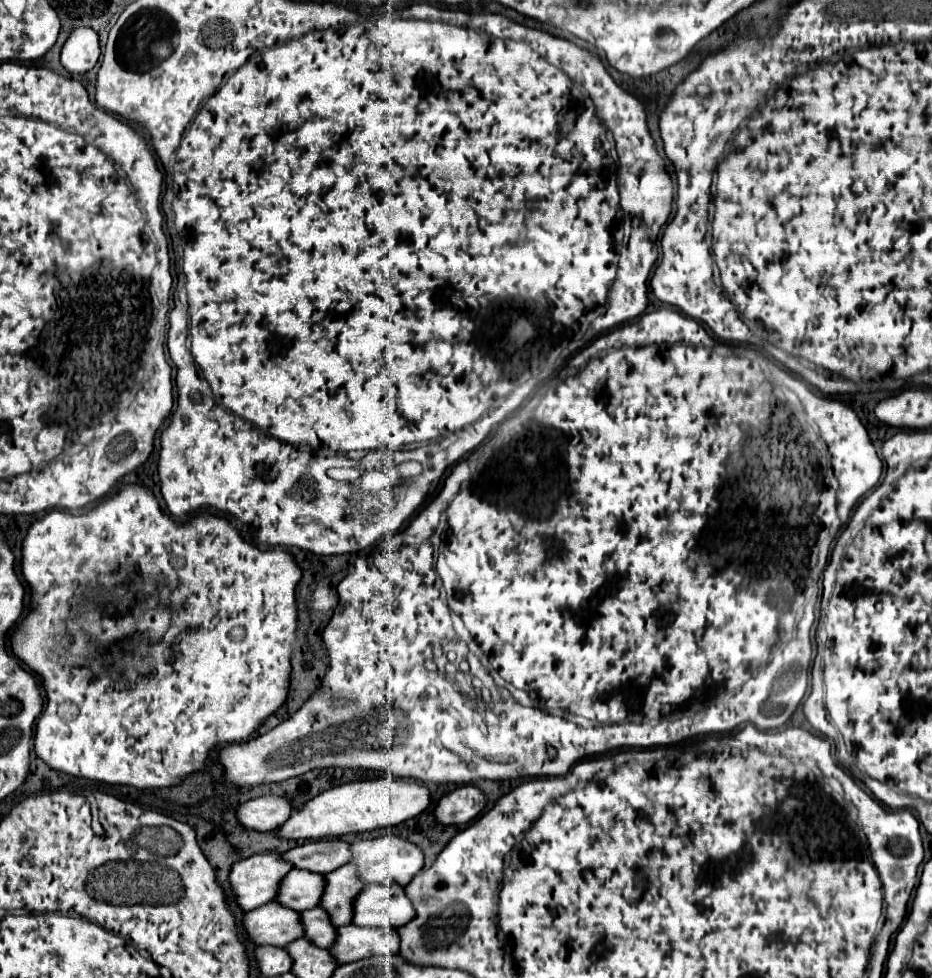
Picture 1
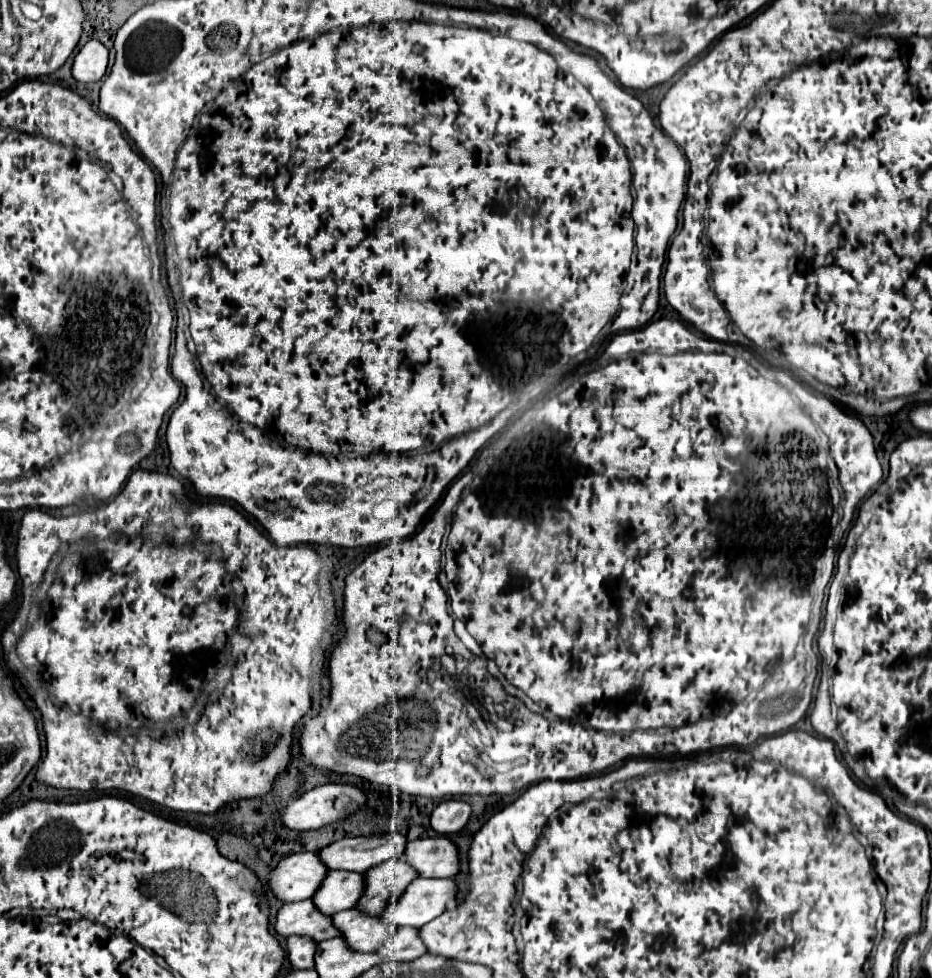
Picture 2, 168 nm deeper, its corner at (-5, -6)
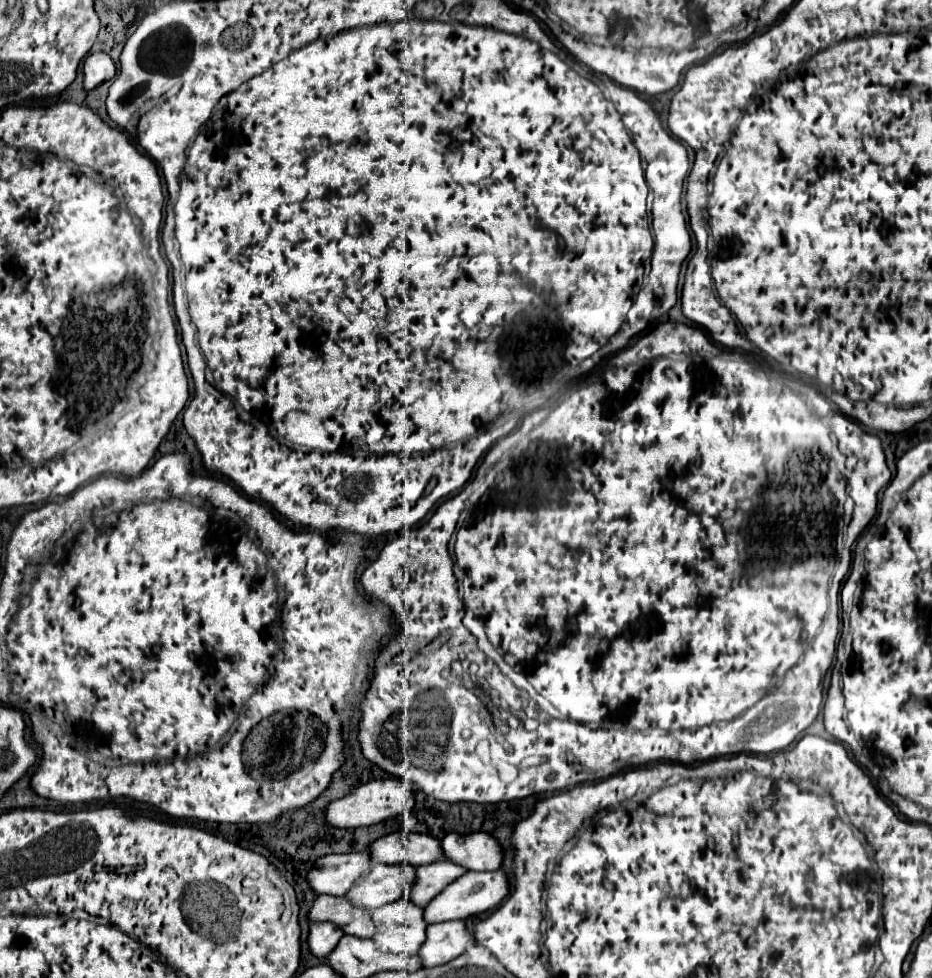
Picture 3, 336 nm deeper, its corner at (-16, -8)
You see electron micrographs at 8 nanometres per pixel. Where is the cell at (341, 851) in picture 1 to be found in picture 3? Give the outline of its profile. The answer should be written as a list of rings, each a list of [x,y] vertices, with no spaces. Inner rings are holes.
[[[392,833],[372,843],[370,847],[372,859],[376,863],[410,863],[410,865],[428,865],[440,857],[444,857],[444,849],[440,849],[440,839],[424,833]]]

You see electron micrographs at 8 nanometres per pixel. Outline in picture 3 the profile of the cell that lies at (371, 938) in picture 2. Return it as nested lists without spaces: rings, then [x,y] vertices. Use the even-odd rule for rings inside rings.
[[[404,897],[400,901],[388,903],[384,907],[372,909],[370,917],[372,917],[374,925],[378,927],[376,943],[380,945],[382,951],[388,951],[388,953],[404,953],[404,951],[408,951],[410,955],[416,955],[420,951],[420,945],[424,943],[426,927],[428,927],[428,923],[424,921],[424,909],[422,907],[412,905],[412,901],[408,901]]]

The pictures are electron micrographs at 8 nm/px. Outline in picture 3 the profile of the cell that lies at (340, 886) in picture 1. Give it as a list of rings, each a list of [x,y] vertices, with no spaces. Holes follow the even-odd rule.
[[[440,859],[440,861],[418,867],[416,873],[418,873],[418,879],[412,889],[410,899],[416,905],[426,907],[428,901],[432,901],[432,897],[436,897],[440,891],[444,891],[444,887],[450,885],[452,881],[456,881],[456,877],[462,877],[466,873],[466,869],[462,865],[452,865],[452,861],[448,861],[448,859]]]

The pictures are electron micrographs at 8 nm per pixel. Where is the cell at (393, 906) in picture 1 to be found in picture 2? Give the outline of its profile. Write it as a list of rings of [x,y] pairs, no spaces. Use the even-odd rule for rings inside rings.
[[[413,879],[401,899],[385,907],[381,921],[387,927],[409,925],[419,929],[439,917],[455,893],[457,887],[451,879]]]

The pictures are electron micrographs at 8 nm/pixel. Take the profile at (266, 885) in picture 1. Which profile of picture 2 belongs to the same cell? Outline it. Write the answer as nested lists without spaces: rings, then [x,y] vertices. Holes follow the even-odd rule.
[[[293,853],[281,859],[269,873],[267,885],[281,903],[311,899],[323,881],[327,867],[315,853]]]

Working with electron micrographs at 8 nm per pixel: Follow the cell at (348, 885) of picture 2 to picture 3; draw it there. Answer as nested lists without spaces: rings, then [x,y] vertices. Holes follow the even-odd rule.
[[[376,863],[370,873],[360,877],[360,881],[350,889],[346,897],[356,905],[364,905],[364,909],[376,909],[408,897],[412,891],[412,881],[416,881],[414,865]]]

